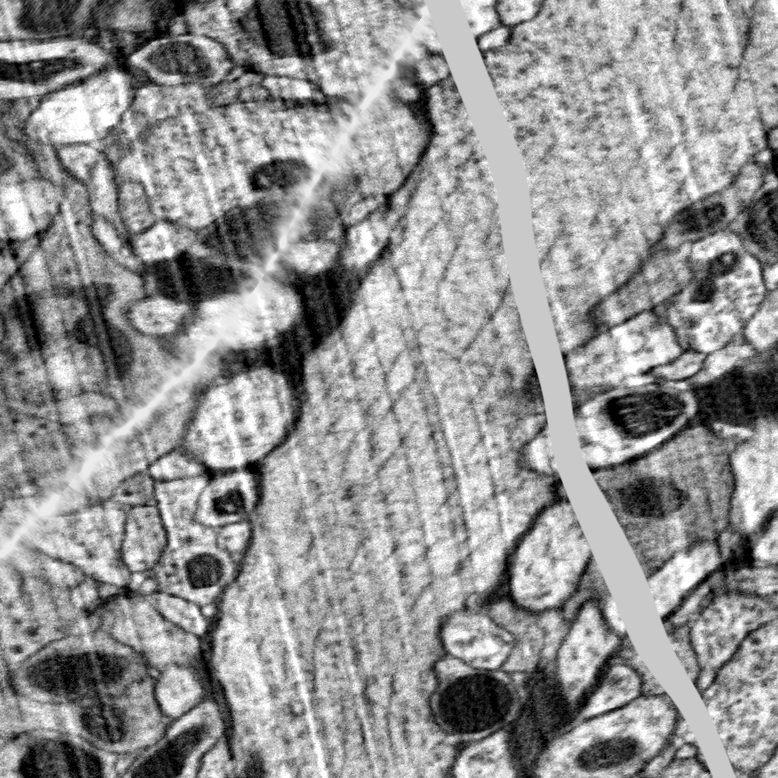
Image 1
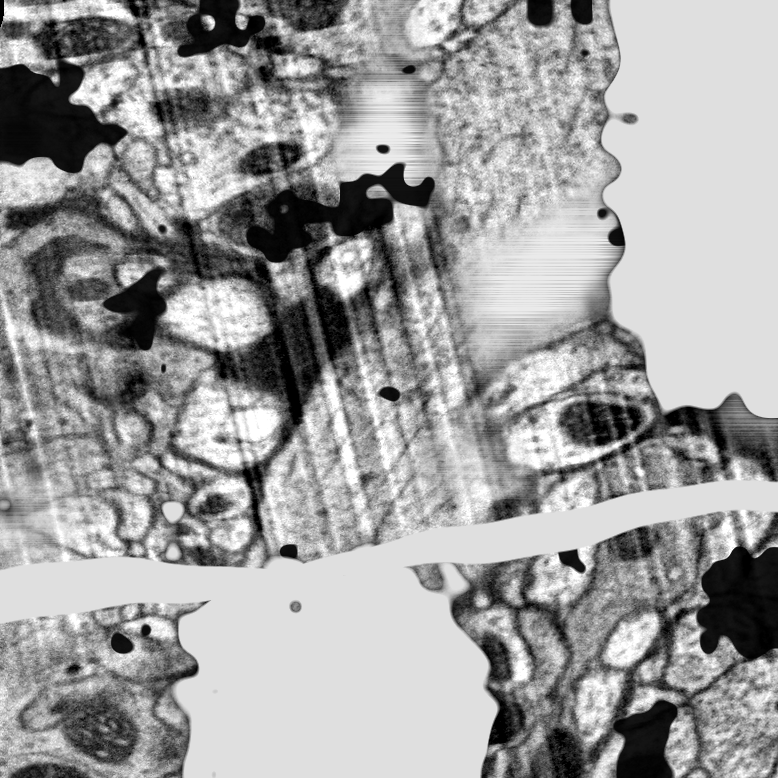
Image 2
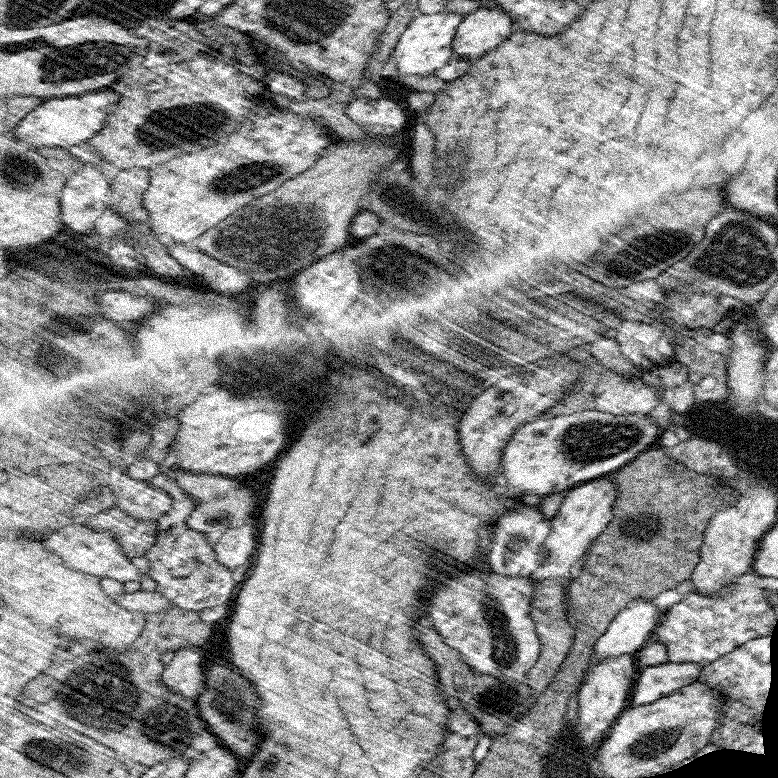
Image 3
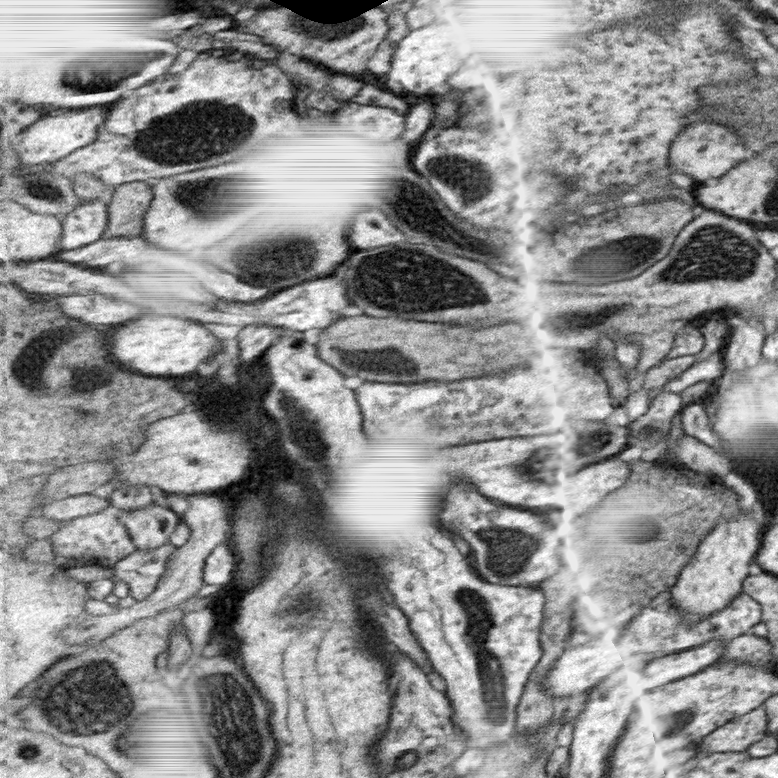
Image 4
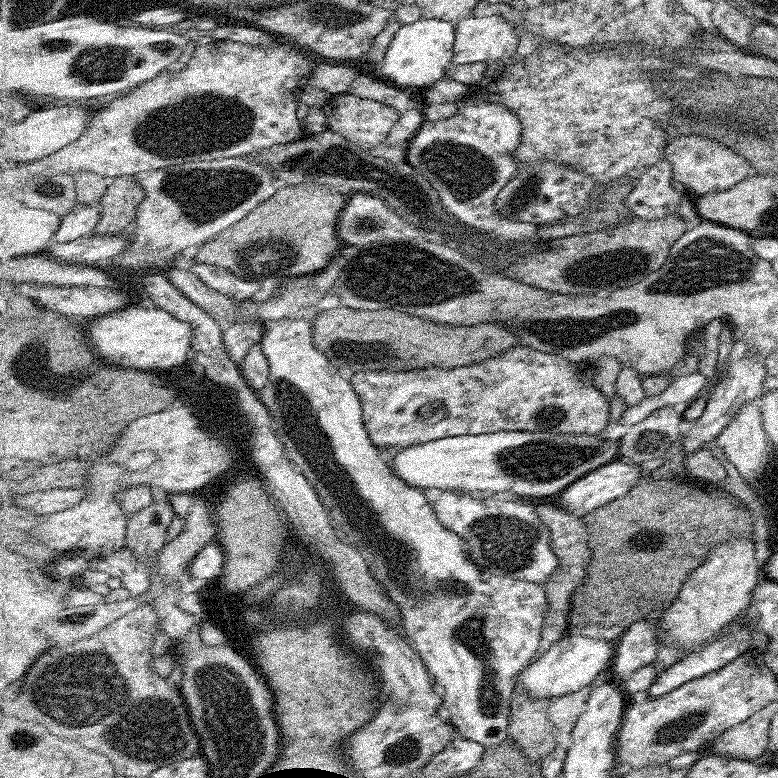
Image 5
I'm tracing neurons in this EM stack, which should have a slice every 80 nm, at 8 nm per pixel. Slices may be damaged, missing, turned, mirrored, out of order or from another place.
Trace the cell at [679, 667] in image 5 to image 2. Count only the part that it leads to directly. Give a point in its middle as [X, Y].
[646, 703]

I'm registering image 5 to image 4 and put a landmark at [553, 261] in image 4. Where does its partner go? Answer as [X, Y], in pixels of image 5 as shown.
[558, 269]

